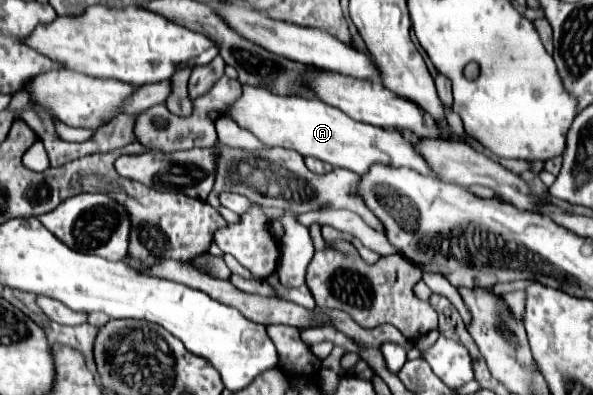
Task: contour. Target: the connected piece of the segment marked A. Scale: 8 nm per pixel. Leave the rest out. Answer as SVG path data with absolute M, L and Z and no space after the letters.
M242 87L242 97L226 113L236 117L238 123L252 131L266 147L302 151L304 157L312 155L332 167L344 167L358 175L366 175L376 163L408 167L422 175L432 175L430 165L420 155L416 145L408 143L398 131L354 121L340 109L326 105L320 99L284 99L284 95L272 95L270 91L260 91L256 87Z

